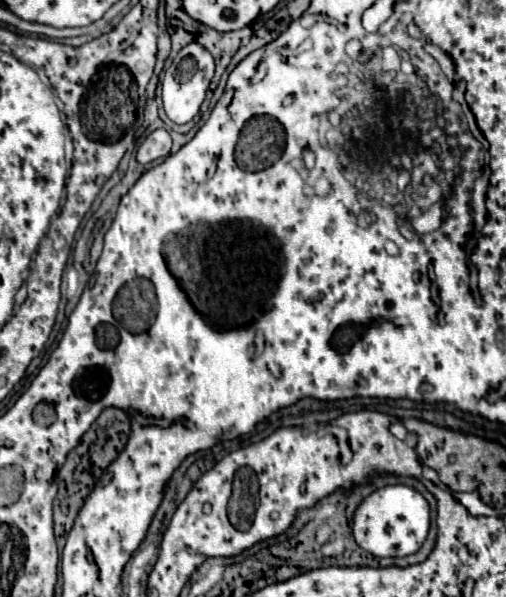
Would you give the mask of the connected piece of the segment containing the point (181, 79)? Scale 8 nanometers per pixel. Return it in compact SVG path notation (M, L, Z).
M186 45L176 59L172 61L172 65L166 69L164 81L162 81L162 99L164 99L164 111L168 115L170 121L174 123L188 123L192 121L206 97L208 85L214 77L214 57L210 55L210 51L206 51L202 45Z

